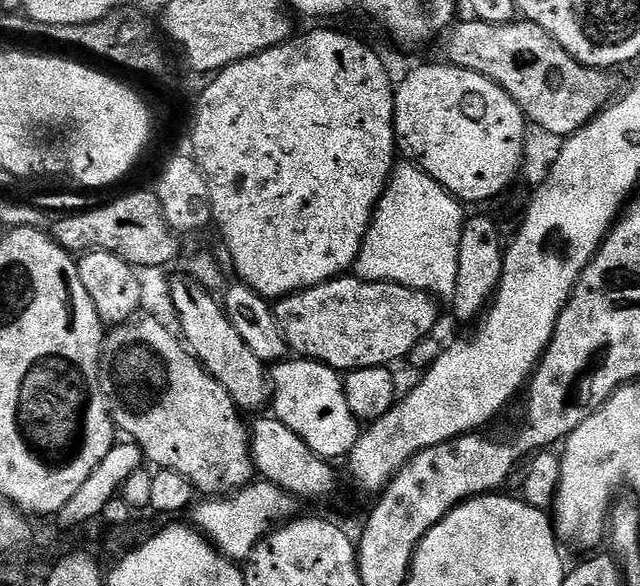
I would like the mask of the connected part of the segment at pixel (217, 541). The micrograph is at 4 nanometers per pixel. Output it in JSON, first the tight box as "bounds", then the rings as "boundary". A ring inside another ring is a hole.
{"bounds":[191,482,293,562],"boundary":[[[253,482],[240,491],[219,498],[208,498],[191,509],[191,523],[201,536],[207,536],[216,551],[233,562],[247,561],[260,541],[281,522],[293,519],[293,497],[278,486],[267,482]]]}

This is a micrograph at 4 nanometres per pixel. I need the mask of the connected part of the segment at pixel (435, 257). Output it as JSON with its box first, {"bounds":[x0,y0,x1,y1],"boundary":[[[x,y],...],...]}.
{"bounds":[354,162,466,298],"boundary":[[[411,162],[397,163],[392,169],[386,190],[372,215],[372,226],[364,235],[360,253],[354,265],[355,275],[362,280],[379,284],[401,284],[407,288],[416,288],[437,298],[451,298],[454,286],[458,282],[458,246],[462,242],[462,230],[466,212],[461,201],[448,191],[430,174],[426,174]]]}

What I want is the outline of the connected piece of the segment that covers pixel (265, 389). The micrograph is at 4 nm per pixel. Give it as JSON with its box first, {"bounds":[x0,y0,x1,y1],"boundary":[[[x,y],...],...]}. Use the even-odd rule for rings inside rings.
{"bounds":[172,276,274,413],"boundary":[[[180,276],[172,284],[172,308],[180,319],[179,331],[193,356],[203,364],[204,369],[230,394],[230,398],[241,413],[256,412],[271,405],[274,389],[269,369],[242,342],[242,334],[234,330],[230,318],[224,313],[221,301],[211,296],[200,281]],[[204,291],[204,292],[203,292]],[[184,331],[184,332],[183,332]]]}

